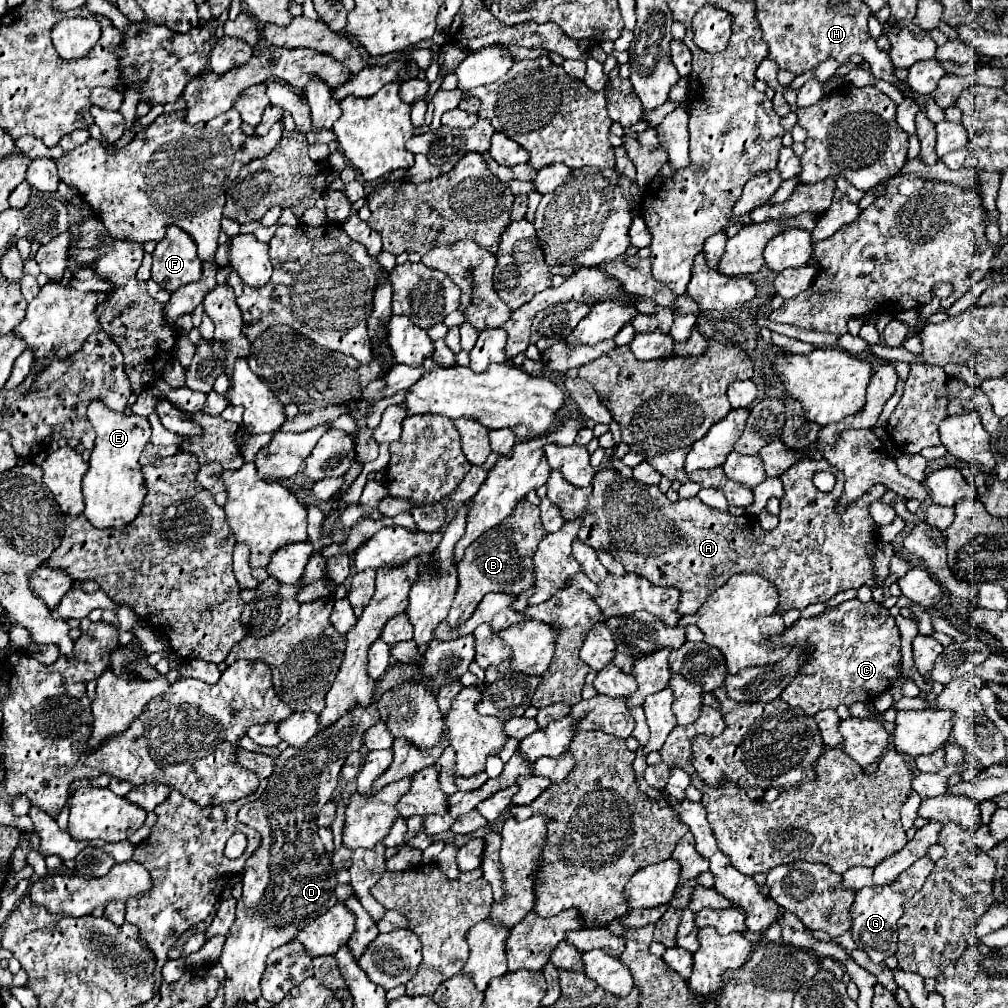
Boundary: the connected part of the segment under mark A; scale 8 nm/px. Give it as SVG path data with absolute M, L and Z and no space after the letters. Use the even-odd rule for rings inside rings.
M804 459L804 461L796 463L790 471L786 471L780 479L782 479L782 483L784 483L784 497L781 499L780 512L778 515L780 523L778 523L778 527L772 529L772 531L760 529L760 523L758 523L758 517L756 517L756 515L740 515L740 517L736 517L736 515L726 513L726 511L716 511L716 509L704 505L698 497L670 501L670 499L660 491L658 485L642 485L642 483L638 483L638 481L634 481L634 479L624 479L618 471L612 471L612 469L602 469L602 471L598 471L596 477L592 479L592 483L590 483L588 487L584 487L584 489L570 485L558 471L552 471L552 473L550 473L550 479L548 479L546 485L548 485L548 499L560 507L564 519L582 519L582 529L580 529L580 535L578 535L582 543L590 545L590 547L596 549L596 551L608 551L608 553L616 555L616 561L620 561L620 563L626 567L628 573L642 575L642 577L650 579L650 583L656 583L656 585L672 585L672 587L680 589L680 591L682 591L682 603L680 603L680 609L678 609L678 611L680 611L682 615L696 613L696 609L702 607L702 605L708 601L710 593L716 591L716 589L718 589L724 581L728 581L728 577L734 575L734 573L756 573L756 575L768 579L768 581L778 589L778 593L780 593L780 601L778 601L779 614L788 611L788 609L798 609L798 611L802 611L804 607L808 607L808 605L812 605L812 603L828 601L830 597L834 597L836 593L840 593L840 591L844 591L844 589L860 589L862 585L866 585L866 587L870 587L870 589L876 587L876 581L874 581L876 575L874 575L872 555L874 555L874 547L876 547L876 543L878 543L878 525L876 525L874 519L870 517L868 507L870 507L870 503L882 499L882 495L886 493L886 487L884 487L884 485L874 485L874 489L870 489L870 493L866 493L862 499L858 499L856 503L852 503L852 505L848 507L846 515L836 515L836 513L834 513L834 505L838 503L838 499L840 499L840 495L842 495L844 477L842 477L842 471L838 471L836 467L832 467L828 461L824 461L824 459L820 459L820 461L816 461L816 459ZM818 471L830 471L830 473L836 475L834 491L822 493L822 491L818 491L818 489L814 487L812 477L814 477L814 473L818 473Z

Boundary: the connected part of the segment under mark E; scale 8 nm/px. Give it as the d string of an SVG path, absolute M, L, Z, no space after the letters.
M102 401L90 403L88 419L94 425L98 437L90 457L90 469L82 483L82 495L86 503L84 515L98 529L122 529L134 521L146 497L146 483L138 457L150 441L150 423L146 417L124 417L122 413L110 411Z

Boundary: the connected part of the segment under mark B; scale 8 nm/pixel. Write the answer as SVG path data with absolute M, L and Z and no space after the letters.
M522 499L514 507L514 513L502 525L496 525L494 529L488 529L482 537L478 537L478 541L474 541L466 549L462 561L458 563L458 591L446 619L448 625L460 627L464 621L468 621L486 593L522 593L534 587L536 577L532 557L538 549L538 543L546 535L548 533L544 531L540 521L540 507L530 505L526 499Z

